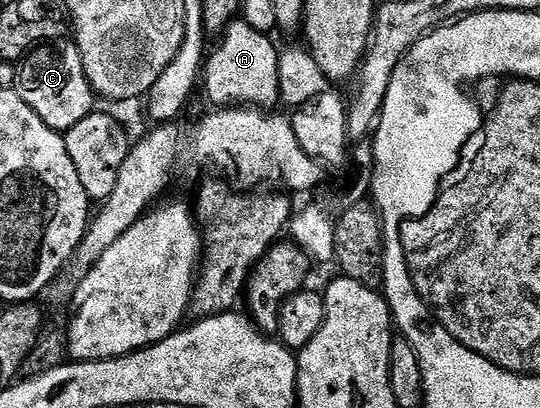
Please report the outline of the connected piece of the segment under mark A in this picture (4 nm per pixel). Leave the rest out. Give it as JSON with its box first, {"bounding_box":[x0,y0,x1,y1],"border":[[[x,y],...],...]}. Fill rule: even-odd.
{"bounding_box":[204,21,279,109],"border":[[[245,21],[231,22],[221,32],[218,48],[209,52],[204,63],[204,87],[206,95],[222,109],[235,105],[249,105],[254,109],[270,109],[279,102],[278,57],[279,48],[274,48],[271,36],[265,31],[252,29]]]}

